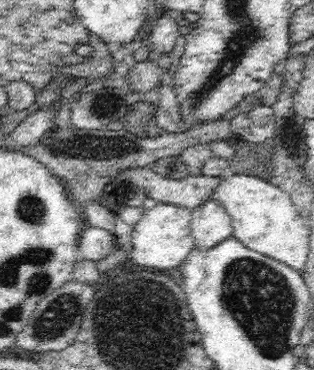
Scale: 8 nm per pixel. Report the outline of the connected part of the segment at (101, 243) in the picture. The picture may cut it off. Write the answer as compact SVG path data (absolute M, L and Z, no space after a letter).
M84 224L77 240L79 257L90 261L106 258L118 247L116 237L109 230Z

